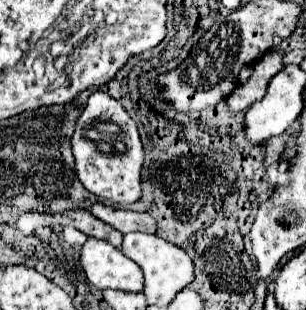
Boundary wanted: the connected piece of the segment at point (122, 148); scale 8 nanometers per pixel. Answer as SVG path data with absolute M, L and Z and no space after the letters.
M97 91L89 97L89 103L75 127L73 153L77 159L77 177L87 191L123 205L141 199L141 167L145 161L145 149L139 139L137 123L121 103L107 93Z

